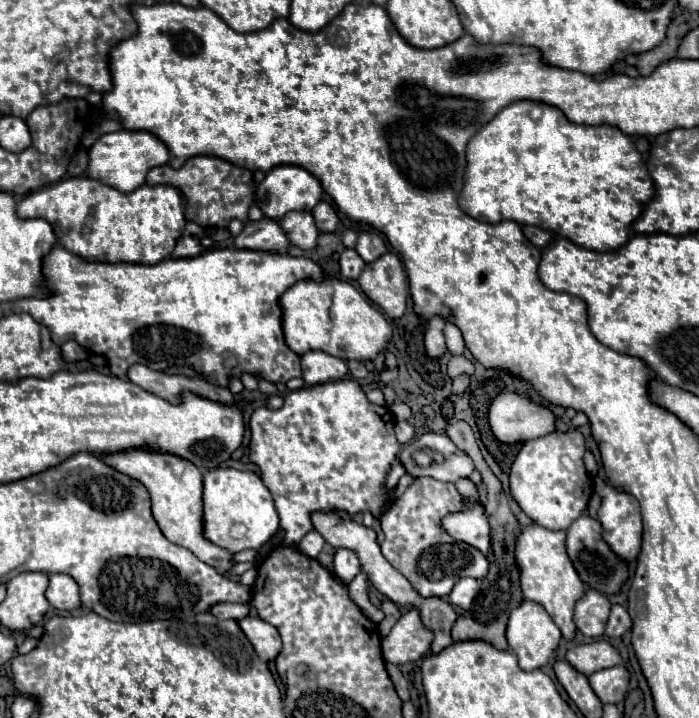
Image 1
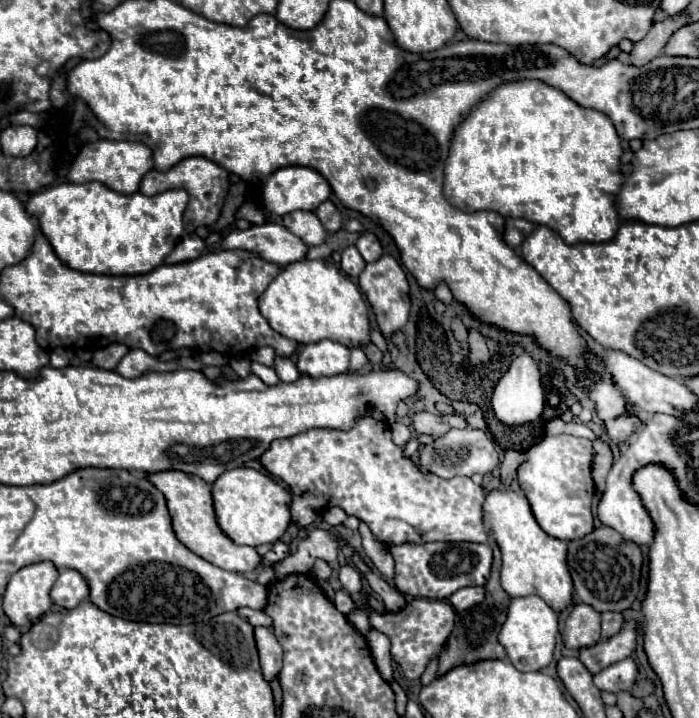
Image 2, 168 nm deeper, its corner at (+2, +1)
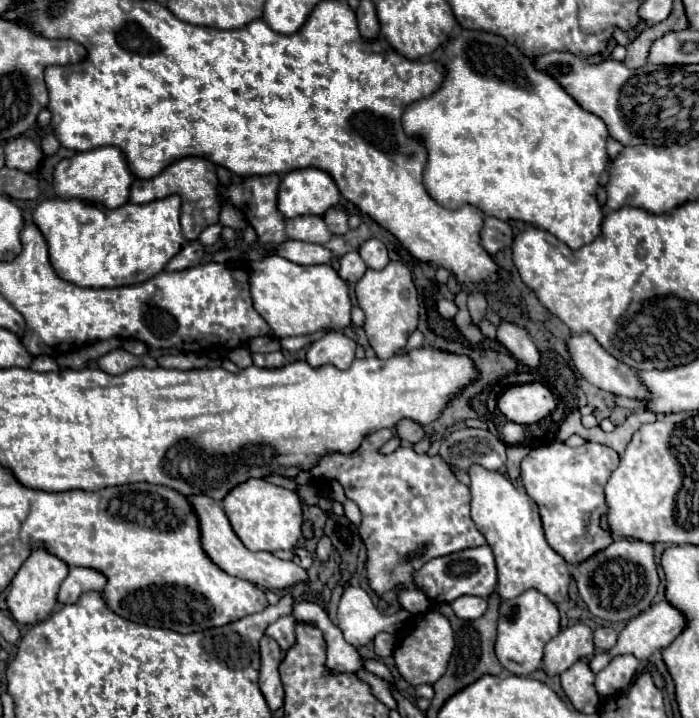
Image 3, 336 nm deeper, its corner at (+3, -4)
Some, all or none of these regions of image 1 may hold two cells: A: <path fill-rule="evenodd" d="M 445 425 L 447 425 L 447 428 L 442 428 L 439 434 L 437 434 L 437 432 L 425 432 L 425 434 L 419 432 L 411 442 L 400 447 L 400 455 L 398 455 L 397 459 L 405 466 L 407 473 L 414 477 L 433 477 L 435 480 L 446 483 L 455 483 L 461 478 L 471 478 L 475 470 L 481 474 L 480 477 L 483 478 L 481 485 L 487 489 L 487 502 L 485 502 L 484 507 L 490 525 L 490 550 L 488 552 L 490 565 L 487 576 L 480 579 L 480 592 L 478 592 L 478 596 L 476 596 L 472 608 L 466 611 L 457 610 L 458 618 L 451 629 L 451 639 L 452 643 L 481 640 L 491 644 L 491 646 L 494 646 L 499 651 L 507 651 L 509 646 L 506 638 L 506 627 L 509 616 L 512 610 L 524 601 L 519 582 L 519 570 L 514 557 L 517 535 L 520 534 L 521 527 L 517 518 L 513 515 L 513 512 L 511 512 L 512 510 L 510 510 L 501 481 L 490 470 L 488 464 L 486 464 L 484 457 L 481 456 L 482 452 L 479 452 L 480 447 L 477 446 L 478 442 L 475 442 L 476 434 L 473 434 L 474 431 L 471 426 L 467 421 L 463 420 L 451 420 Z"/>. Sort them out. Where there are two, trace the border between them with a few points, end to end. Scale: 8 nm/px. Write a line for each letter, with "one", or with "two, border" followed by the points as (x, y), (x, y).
A: two, border (442, 430), (468, 455), (476, 469)

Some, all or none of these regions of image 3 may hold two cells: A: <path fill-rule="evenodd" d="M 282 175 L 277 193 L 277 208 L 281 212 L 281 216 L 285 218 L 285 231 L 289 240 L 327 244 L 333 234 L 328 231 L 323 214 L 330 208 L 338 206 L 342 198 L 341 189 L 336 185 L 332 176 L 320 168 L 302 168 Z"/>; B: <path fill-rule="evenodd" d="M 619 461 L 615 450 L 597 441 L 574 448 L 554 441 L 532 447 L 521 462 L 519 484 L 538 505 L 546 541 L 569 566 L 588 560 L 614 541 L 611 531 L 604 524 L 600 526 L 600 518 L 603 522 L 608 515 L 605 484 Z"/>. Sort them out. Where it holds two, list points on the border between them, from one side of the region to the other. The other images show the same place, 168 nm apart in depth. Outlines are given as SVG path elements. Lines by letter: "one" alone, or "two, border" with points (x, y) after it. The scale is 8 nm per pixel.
A: two, border (322, 216), (303, 214), (285, 219)
B: one

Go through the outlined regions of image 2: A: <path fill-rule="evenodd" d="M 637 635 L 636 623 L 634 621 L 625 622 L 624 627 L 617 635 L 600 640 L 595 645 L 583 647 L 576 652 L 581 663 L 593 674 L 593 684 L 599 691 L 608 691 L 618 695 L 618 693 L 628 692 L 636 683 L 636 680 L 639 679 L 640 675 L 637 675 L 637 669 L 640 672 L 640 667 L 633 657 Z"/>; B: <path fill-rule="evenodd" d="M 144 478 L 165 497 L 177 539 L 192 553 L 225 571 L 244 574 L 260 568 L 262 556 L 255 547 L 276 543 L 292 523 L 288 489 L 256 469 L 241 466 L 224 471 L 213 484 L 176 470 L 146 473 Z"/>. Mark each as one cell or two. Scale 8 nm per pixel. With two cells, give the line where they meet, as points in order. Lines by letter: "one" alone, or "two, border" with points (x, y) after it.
A: two, border (632, 656), (629, 655), (617, 660), (593, 674)
B: two, border (211, 484), (212, 506), (218, 528), (236, 544), (248, 545), (254, 548)

